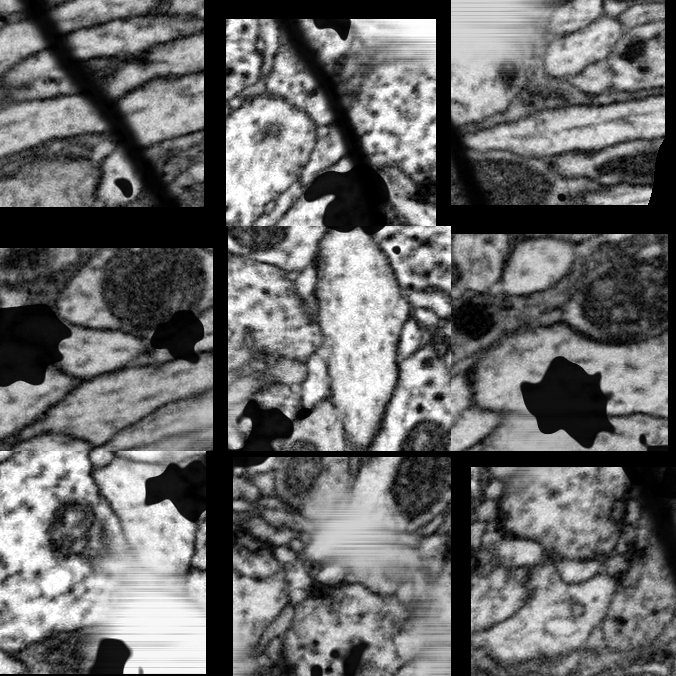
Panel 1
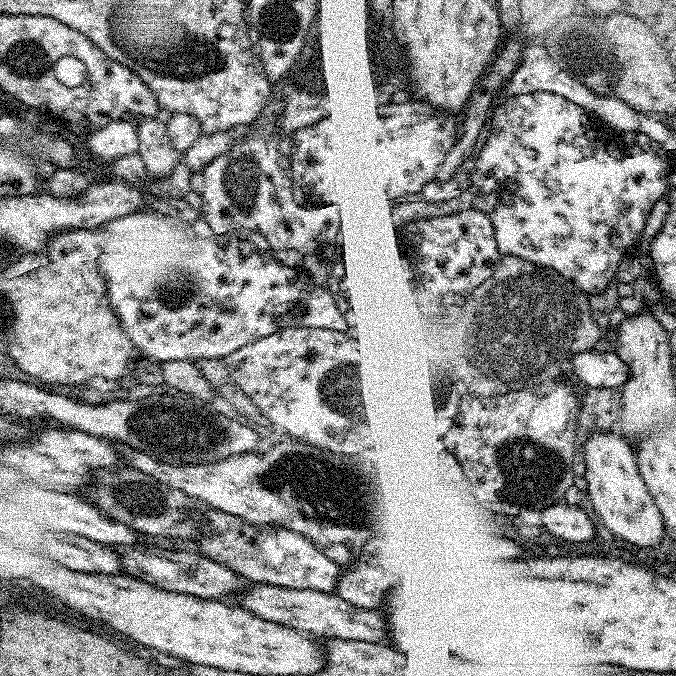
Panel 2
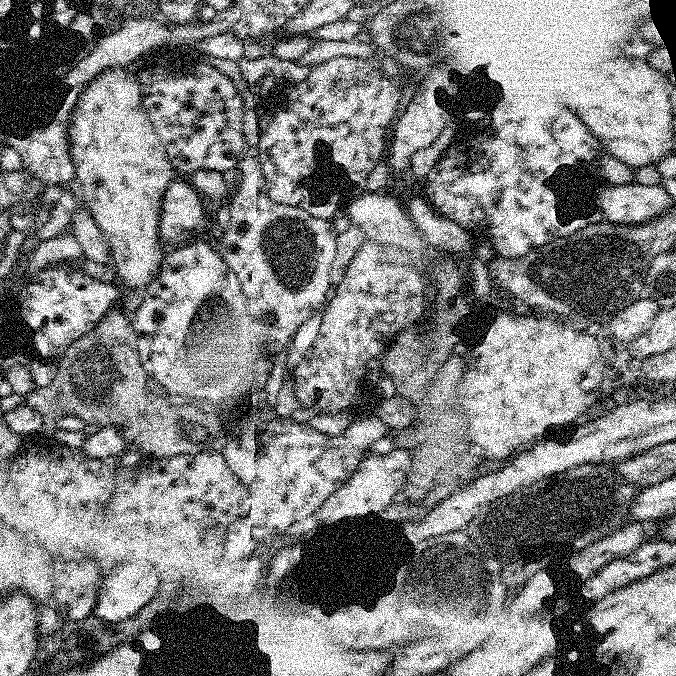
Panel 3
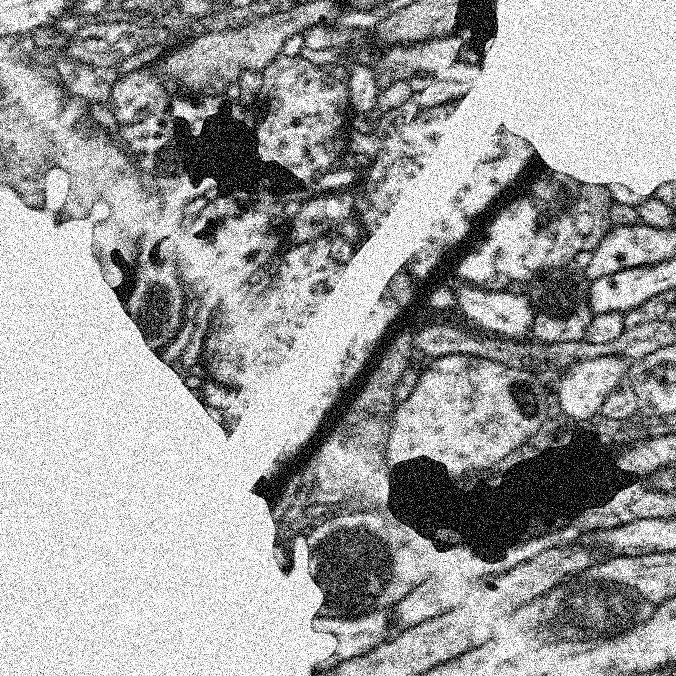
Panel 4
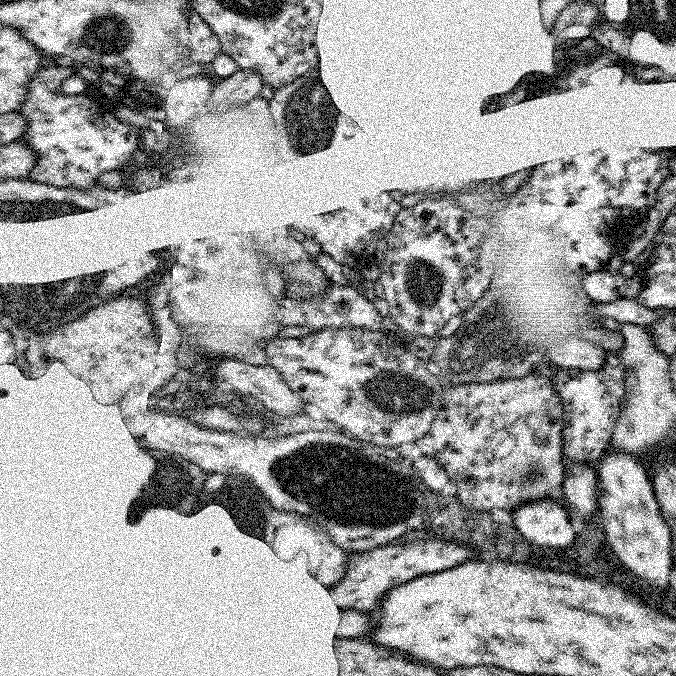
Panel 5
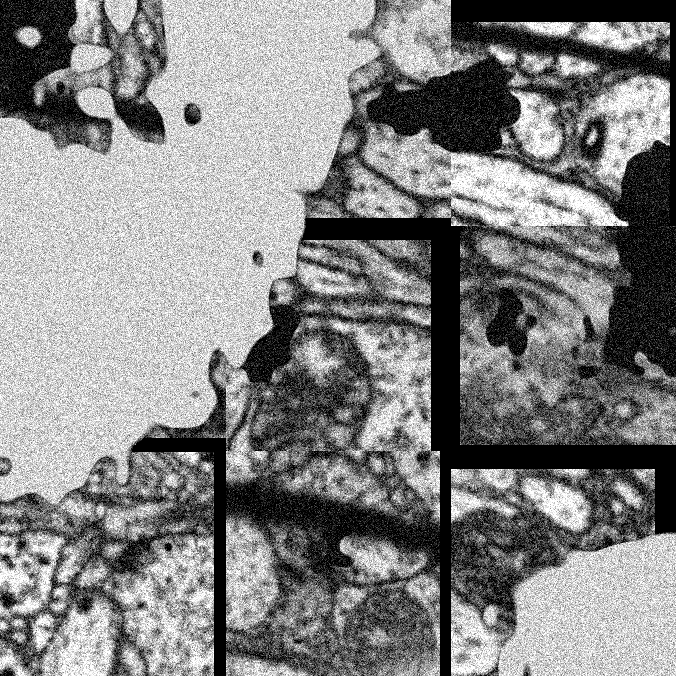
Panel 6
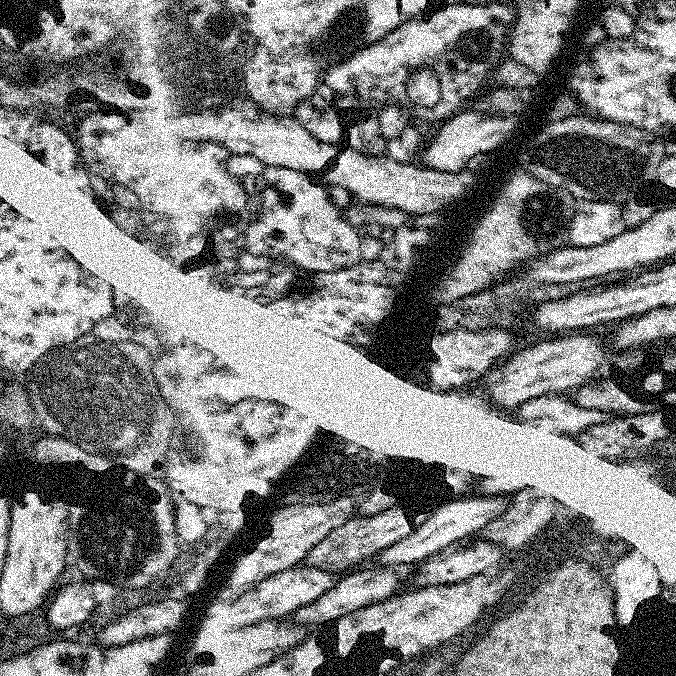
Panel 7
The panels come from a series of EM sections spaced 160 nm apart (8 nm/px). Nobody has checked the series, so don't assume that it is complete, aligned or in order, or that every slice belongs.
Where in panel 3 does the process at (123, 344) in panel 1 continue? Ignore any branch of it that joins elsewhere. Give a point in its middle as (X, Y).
(348, 675)

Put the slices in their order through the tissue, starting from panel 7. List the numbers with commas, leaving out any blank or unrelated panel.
7, 2, 5, 3, 1, 4, 6

